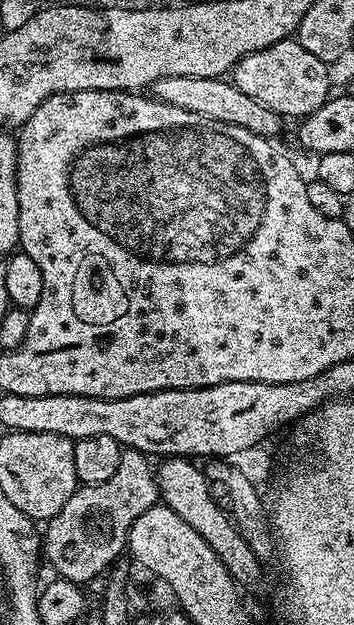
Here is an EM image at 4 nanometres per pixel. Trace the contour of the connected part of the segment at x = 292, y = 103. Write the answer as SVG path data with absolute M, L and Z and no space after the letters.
M289 37L260 51L249 52L229 71L229 80L241 88L245 96L253 96L257 104L265 104L265 108L273 113L284 119L302 120L317 112L317 108L321 108L332 97L333 87L327 67L328 63L317 60L313 52L301 48L298 40Z

